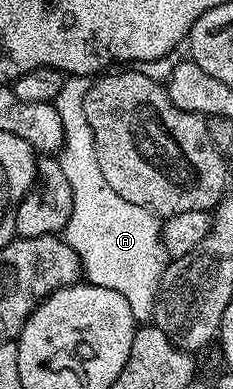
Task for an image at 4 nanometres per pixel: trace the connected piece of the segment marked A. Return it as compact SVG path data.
M70 75L59 89L55 106L59 113L59 121L63 121L63 141L59 158L63 165L63 173L71 185L71 217L67 221L63 238L81 262L81 270L88 282L99 285L103 289L115 289L115 293L123 293L127 297L127 305L131 305L134 320L149 321L153 317L153 301L157 298L157 286L161 283L161 274L167 266L165 244L161 242L163 223L152 211L139 205L131 205L131 201L123 201L99 169L99 161L95 157L95 141L91 133L91 125L87 121L87 113L83 110L83 101L87 97L87 89L91 82L87 75Z

